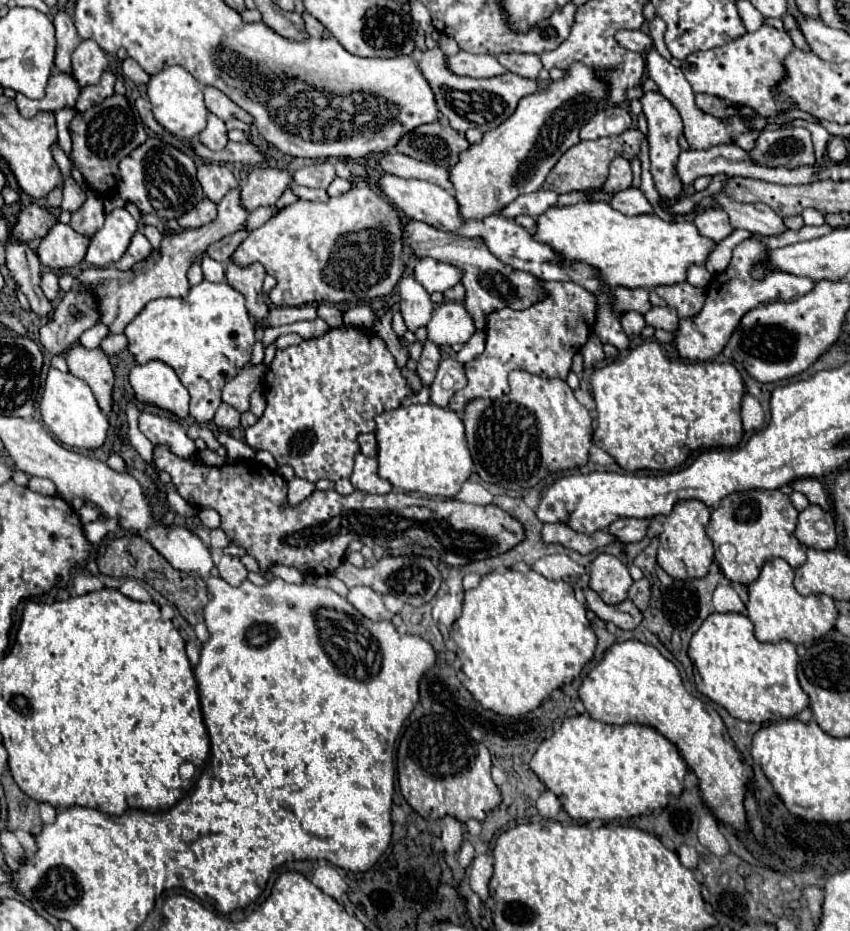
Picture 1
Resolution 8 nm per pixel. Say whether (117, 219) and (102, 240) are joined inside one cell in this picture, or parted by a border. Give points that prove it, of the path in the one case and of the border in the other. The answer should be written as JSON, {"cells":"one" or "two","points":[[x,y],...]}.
{"cells":"one","points":[[108,228]]}

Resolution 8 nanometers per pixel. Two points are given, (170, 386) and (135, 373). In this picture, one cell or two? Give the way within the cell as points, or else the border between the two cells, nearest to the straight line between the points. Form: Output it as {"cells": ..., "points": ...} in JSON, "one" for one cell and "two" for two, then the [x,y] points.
{"cells":"one","points":[[151,387]]}

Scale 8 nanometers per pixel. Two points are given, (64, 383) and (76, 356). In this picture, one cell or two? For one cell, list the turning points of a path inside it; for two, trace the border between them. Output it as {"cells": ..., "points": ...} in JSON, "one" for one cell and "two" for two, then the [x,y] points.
{"cells":"two","points":[[69,371],[76,378],[80,378],[80,380],[88,384],[94,393],[98,406],[108,416]]}

